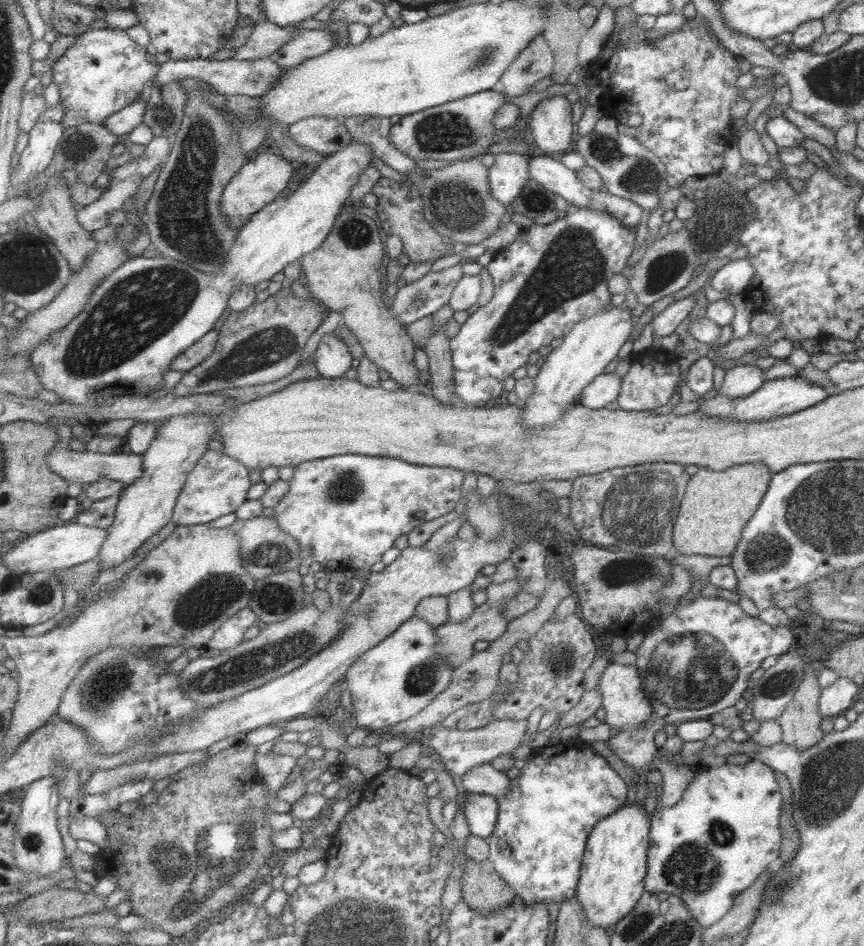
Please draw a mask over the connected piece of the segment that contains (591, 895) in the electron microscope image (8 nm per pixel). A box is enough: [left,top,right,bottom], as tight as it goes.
[574,802,650,928]

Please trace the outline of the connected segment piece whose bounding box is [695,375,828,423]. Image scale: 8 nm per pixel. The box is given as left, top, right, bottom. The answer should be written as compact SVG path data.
M801 376L783 377L777 379L767 379L756 388L751 394L745 396L728 397L716 394L710 400L699 400L699 407L696 413L703 413L710 417L735 422L757 422L763 419L787 416L793 412L799 412L814 406L827 398L827 392L821 386L815 385L811 381L802 379Z

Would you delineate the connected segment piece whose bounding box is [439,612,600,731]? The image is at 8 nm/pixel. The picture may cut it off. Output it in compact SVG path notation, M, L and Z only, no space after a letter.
M577 612L563 619L557 619L555 614L553 614L541 625L541 629L535 635L531 635L527 639L527 651L523 653L524 658L519 664L515 665L510 661L505 665L501 664L496 687L505 691L506 694L502 694L498 700L487 698L481 702L474 702L458 708L443 718L439 726L449 730L471 731L489 724L492 720L509 719L511 721L523 721L529 716L529 712L533 708L537 708L537 706L541 707L544 713L549 710L555 710L558 714L563 713L579 702L580 696L584 691L584 672L595 660L595 657L599 655L599 652L600 648L595 641L594 632L585 624Z

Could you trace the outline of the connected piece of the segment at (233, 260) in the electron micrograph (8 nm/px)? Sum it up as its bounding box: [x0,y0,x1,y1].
[31,141,373,406]

